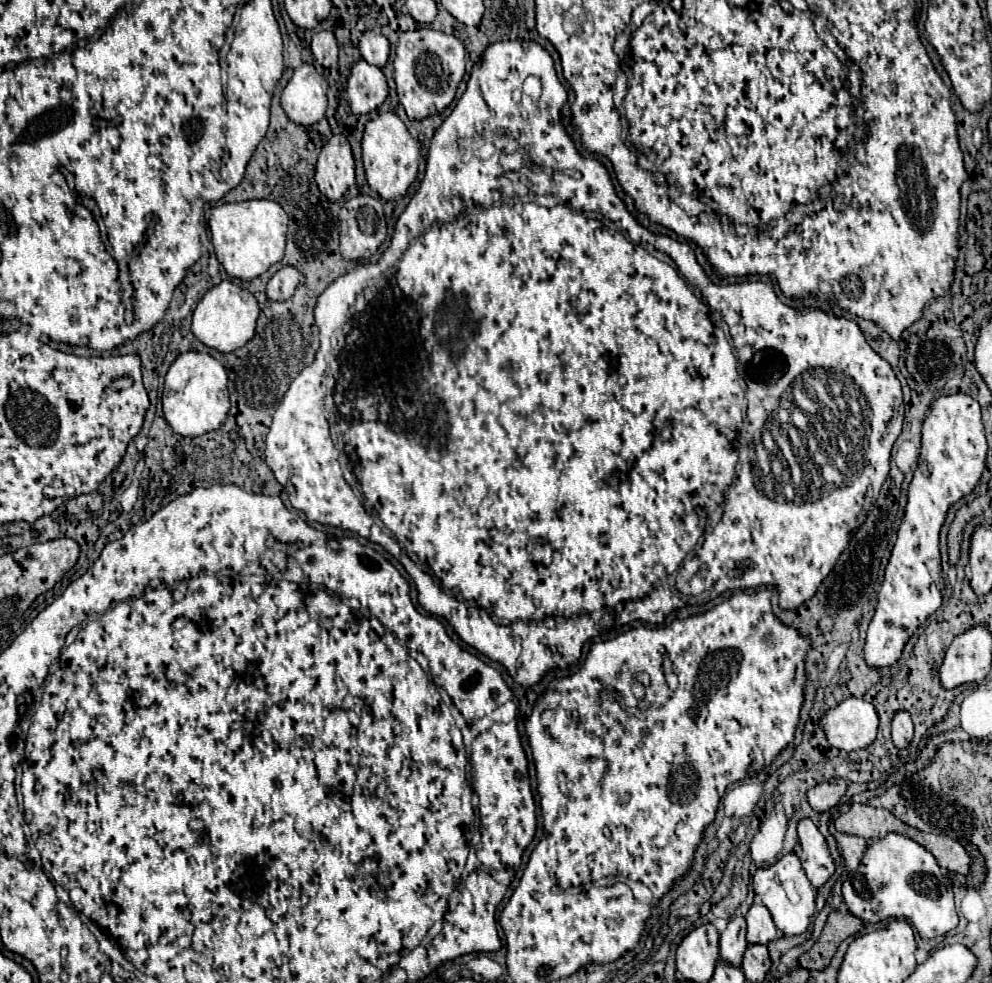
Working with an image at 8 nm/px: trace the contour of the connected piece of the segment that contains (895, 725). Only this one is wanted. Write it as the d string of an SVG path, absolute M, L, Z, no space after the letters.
M907 711L895 713L893 723L891 723L891 735L893 735L893 743L895 743L897 749L905 749L911 743L913 723L911 723L911 717L909 717Z

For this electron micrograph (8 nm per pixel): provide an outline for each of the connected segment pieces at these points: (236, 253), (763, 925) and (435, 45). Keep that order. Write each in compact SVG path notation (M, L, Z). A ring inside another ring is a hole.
M253 199L213 207L209 213L211 243L227 275L239 281L253 281L271 265L279 263L285 253L287 223L289 223L287 213L281 209L279 203L269 199Z
M761 903L751 905L745 921L747 921L747 939L751 945L755 945L755 943L767 945L769 941L773 941L777 937L775 923L765 905L761 905Z
M423 27L401 33L393 65L399 103L403 105L409 119L421 121L425 117L443 113L453 103L457 87L465 75L465 47L453 35Z

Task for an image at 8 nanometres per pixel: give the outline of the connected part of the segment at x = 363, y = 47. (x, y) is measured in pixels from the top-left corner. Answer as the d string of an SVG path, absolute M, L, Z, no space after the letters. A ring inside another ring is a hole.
M367 31L359 41L359 51L367 63L371 63L375 67L383 67L389 59L389 41L387 41L387 37L383 37L375 31Z

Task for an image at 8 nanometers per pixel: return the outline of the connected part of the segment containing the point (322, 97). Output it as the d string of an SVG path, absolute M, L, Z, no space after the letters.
M313 65L295 69L281 95L281 107L287 117L303 127L315 125L326 115L328 83Z

